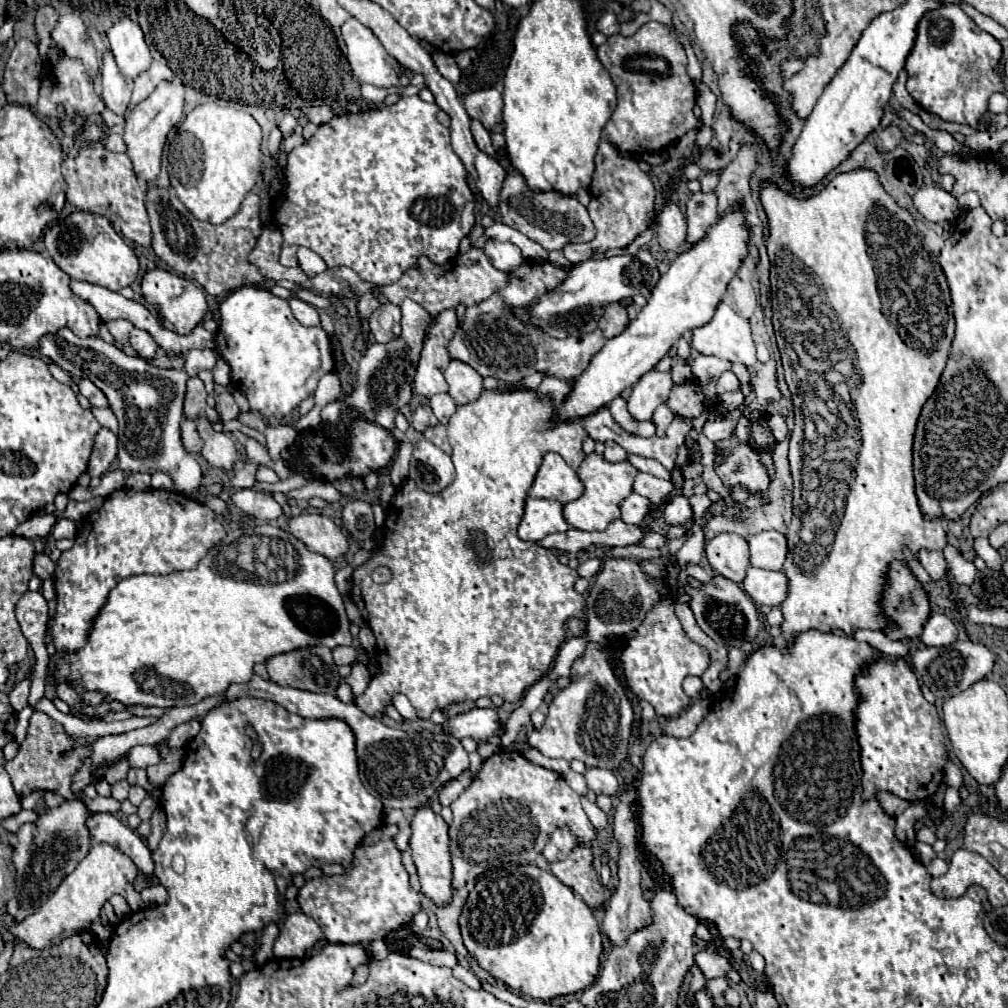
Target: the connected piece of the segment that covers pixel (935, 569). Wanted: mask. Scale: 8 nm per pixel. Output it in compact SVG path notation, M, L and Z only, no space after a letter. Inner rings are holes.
M923 549L919 553L919 561L925 567L925 571L931 575L933 581L941 581L945 577L947 563L945 563L945 557L943 557L941 551L925 551Z

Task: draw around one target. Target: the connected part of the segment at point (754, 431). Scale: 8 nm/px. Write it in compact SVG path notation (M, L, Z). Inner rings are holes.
M761 419L753 421L751 423L751 445L755 449L765 449L765 447L771 447L773 443L775 443L775 439L773 439L773 433L767 427L767 423Z

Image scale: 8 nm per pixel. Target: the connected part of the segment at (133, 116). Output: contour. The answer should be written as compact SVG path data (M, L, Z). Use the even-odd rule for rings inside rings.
M175 77L173 81L161 81L159 87L141 101L135 109L127 113L127 125L125 125L125 143L129 159L133 161L133 171L143 181L153 181L159 175L161 167L161 155L167 141L167 133L175 123L183 117L183 105L185 105L185 85Z

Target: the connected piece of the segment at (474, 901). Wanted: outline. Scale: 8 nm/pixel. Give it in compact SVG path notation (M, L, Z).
M507 865L503 869L483 873L469 893L459 925L467 951L487 973L501 979L515 995L551 1001L553 997L583 991L597 977L599 957L603 953L599 923L587 903L551 871L543 871L535 865Z

